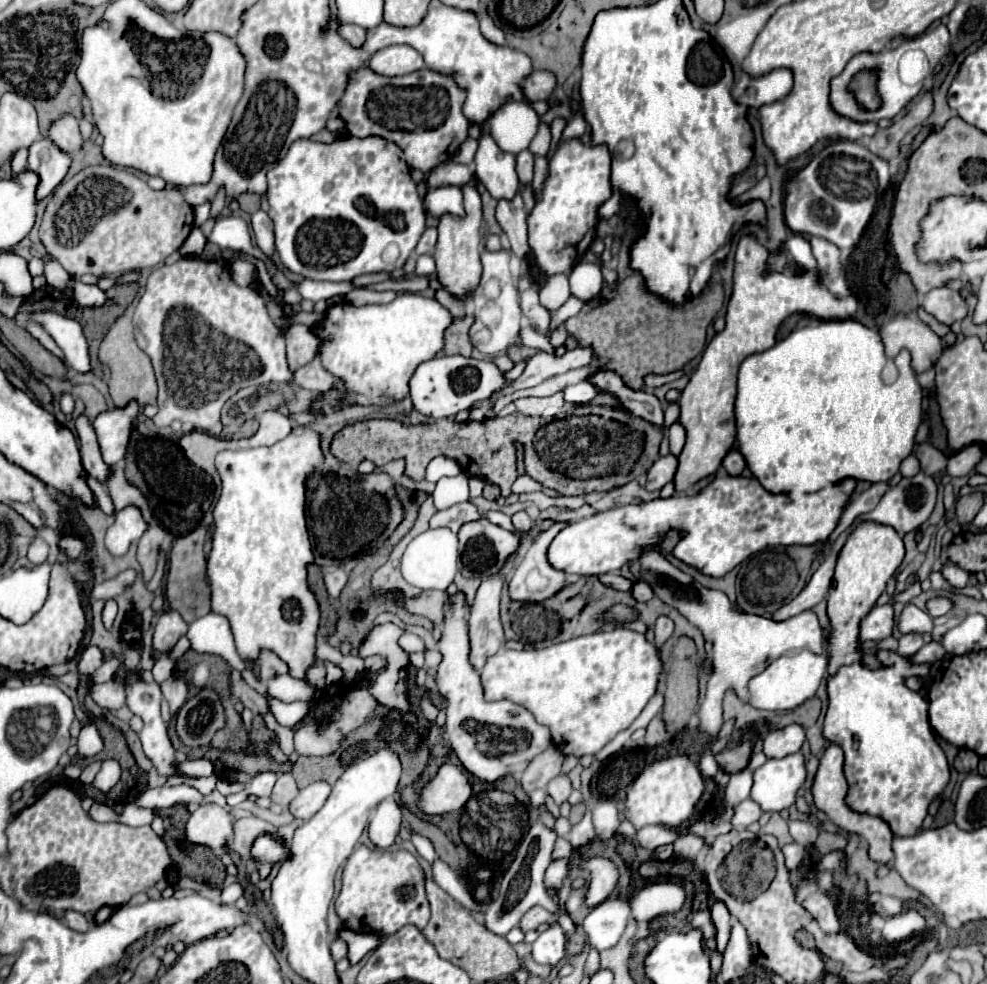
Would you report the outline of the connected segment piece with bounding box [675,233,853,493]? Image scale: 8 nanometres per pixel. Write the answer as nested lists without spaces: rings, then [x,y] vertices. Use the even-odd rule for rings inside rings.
[[[791,233],[781,243],[779,253],[781,251],[793,257],[801,273],[785,277],[779,271],[771,271],[771,251],[763,247],[755,235],[743,235],[739,239],[735,257],[735,285],[727,305],[727,325],[711,339],[699,361],[699,367],[679,397],[679,423],[687,431],[687,443],[679,455],[679,469],[675,473],[675,489],[679,493],[683,493],[689,485],[703,479],[705,475],[715,473],[723,457],[735,445],[733,405],[737,393],[737,371],[743,359],[773,347],[779,325],[793,313],[807,313],[819,319],[847,319],[853,315],[853,309],[849,305],[843,305],[841,299],[835,299],[823,285],[815,257],[811,253],[811,243],[805,239],[805,235]]]

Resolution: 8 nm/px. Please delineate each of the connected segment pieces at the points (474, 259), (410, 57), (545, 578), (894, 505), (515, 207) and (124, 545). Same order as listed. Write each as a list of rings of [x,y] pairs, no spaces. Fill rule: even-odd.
[[[473,175],[469,179],[469,183],[461,185],[463,189],[463,197],[465,197],[465,217],[455,217],[449,213],[443,213],[443,217],[439,217],[439,241],[435,247],[435,263],[437,263],[437,277],[443,283],[443,287],[457,295],[457,297],[465,297],[467,291],[473,291],[475,285],[479,283],[481,277],[481,197],[477,191],[477,177]]]
[[[389,45],[385,49],[379,49],[377,53],[371,55],[367,65],[375,73],[387,75],[387,77],[407,75],[425,67],[423,57],[409,45]]]
[[[555,523],[537,537],[509,583],[511,599],[521,603],[539,603],[553,597],[559,589],[567,585],[567,575],[549,563],[547,549],[553,537],[568,524]]]
[[[921,471],[921,473],[917,473],[915,477],[901,479],[901,483],[899,483],[897,487],[891,487],[891,489],[883,495],[881,503],[879,503],[871,513],[867,513],[865,517],[859,517],[859,521],[869,519],[869,521],[875,521],[875,523],[891,525],[891,527],[895,527],[895,531],[897,531],[899,535],[905,535],[905,533],[909,533],[909,531],[919,529],[919,527],[929,519],[929,515],[931,515],[931,511],[933,511],[933,507],[935,507],[935,499],[937,499],[937,485],[935,485],[935,481],[933,481],[929,475],[925,475],[925,473]]]
[[[517,193],[513,199],[499,199],[495,207],[495,217],[509,237],[511,251],[517,257],[523,257],[529,253],[527,245],[527,213],[523,207],[523,199]]]
[[[127,507],[115,513],[115,523],[107,529],[105,547],[111,555],[121,557],[129,551],[131,543],[137,543],[139,537],[145,533],[147,523],[141,517],[141,511],[135,507]]]

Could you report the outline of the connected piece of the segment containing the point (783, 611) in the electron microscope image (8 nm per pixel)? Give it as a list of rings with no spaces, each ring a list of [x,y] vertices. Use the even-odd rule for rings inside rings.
[[[841,535],[841,537],[829,547],[829,551],[825,553],[825,557],[823,557],[823,561],[821,561],[821,567],[815,571],[815,575],[811,577],[811,581],[807,583],[807,587],[805,587],[791,603],[787,603],[787,605],[783,605],[781,609],[777,609],[777,611],[771,615],[773,621],[785,621],[785,619],[789,619],[789,617],[795,617],[795,615],[799,615],[799,613],[811,609],[813,605],[817,605],[817,603],[825,597],[825,593],[827,593],[827,589],[829,589],[829,583],[831,583],[831,577],[833,577],[833,567],[835,567],[837,553],[841,551],[845,539],[847,539],[847,535]]]

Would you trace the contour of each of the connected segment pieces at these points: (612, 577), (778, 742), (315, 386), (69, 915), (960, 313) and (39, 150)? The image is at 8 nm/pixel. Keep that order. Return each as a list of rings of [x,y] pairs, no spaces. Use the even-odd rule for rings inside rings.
[[[605,573],[599,577],[601,583],[605,583],[607,587],[613,587],[613,589],[619,589],[619,591],[631,591],[633,589],[633,581],[619,575],[619,573]]]
[[[789,725],[789,727],[773,731],[765,737],[763,753],[767,757],[781,759],[785,755],[797,753],[803,743],[805,743],[805,729],[801,725]]]
[[[313,359],[311,363],[293,371],[293,383],[297,383],[303,389],[311,389],[311,391],[327,391],[335,387],[339,381],[321,367],[319,359]]]
[[[65,911],[65,913],[63,913],[63,919],[65,919],[65,923],[67,923],[73,931],[87,931],[87,929],[89,929],[89,923],[87,923],[87,919],[85,919],[83,913]]]
[[[949,287],[931,289],[923,299],[923,309],[945,325],[961,321],[967,315],[965,299],[959,295],[959,291],[953,291]]]
[[[39,139],[29,147],[27,169],[41,177],[37,187],[37,201],[45,199],[67,175],[71,165],[71,155],[63,153],[51,139]]]

